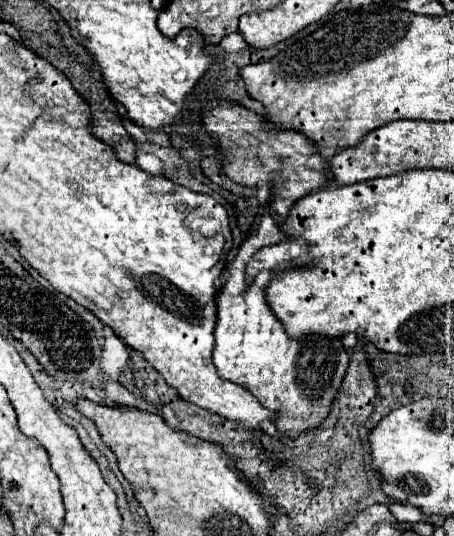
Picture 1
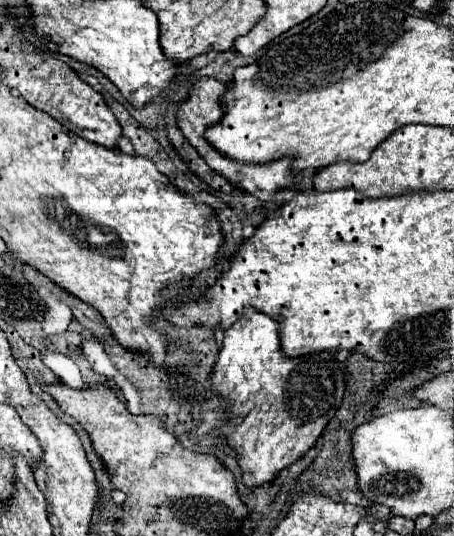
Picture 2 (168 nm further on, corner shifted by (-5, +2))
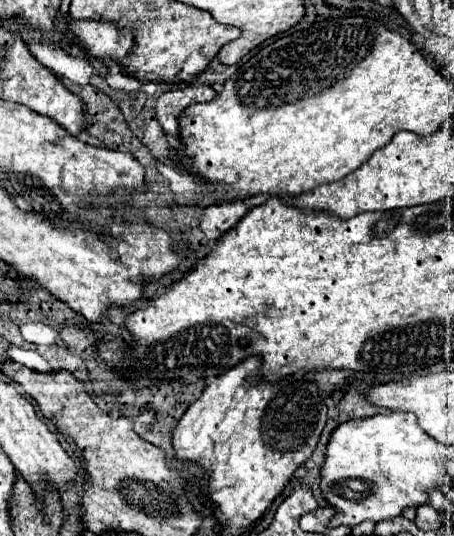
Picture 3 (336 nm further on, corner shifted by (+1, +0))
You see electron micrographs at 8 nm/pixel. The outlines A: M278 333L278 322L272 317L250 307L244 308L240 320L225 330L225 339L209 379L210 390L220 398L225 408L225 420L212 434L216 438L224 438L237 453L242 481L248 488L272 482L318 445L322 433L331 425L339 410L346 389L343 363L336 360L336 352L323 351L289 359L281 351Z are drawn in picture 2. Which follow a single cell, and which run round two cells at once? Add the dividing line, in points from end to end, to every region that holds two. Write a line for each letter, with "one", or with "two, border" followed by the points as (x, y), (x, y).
A: one

